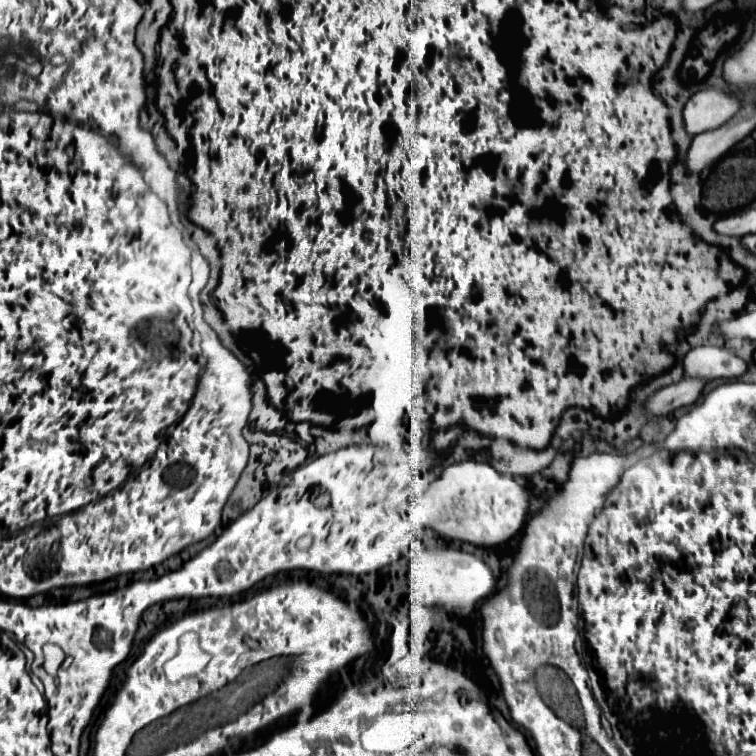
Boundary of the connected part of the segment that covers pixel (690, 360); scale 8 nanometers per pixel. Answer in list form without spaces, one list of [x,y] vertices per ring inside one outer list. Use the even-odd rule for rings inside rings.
[[[697,346],[683,358],[685,376],[715,378],[739,378],[747,372],[747,362],[721,346]]]

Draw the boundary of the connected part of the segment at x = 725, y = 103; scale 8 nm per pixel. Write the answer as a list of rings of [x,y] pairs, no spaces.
[[[707,86],[689,98],[683,110],[685,128],[691,136],[701,134],[705,130],[713,130],[725,124],[739,108],[741,108],[741,102],[737,96],[727,94],[719,88]]]

